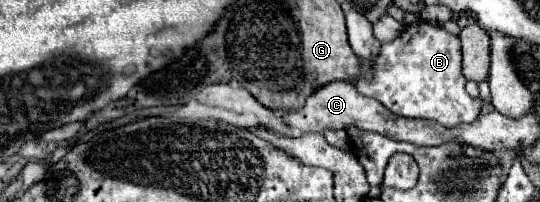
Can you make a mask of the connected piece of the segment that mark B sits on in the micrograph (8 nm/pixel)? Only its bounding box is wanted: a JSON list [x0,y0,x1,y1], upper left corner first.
[355,21,483,127]

